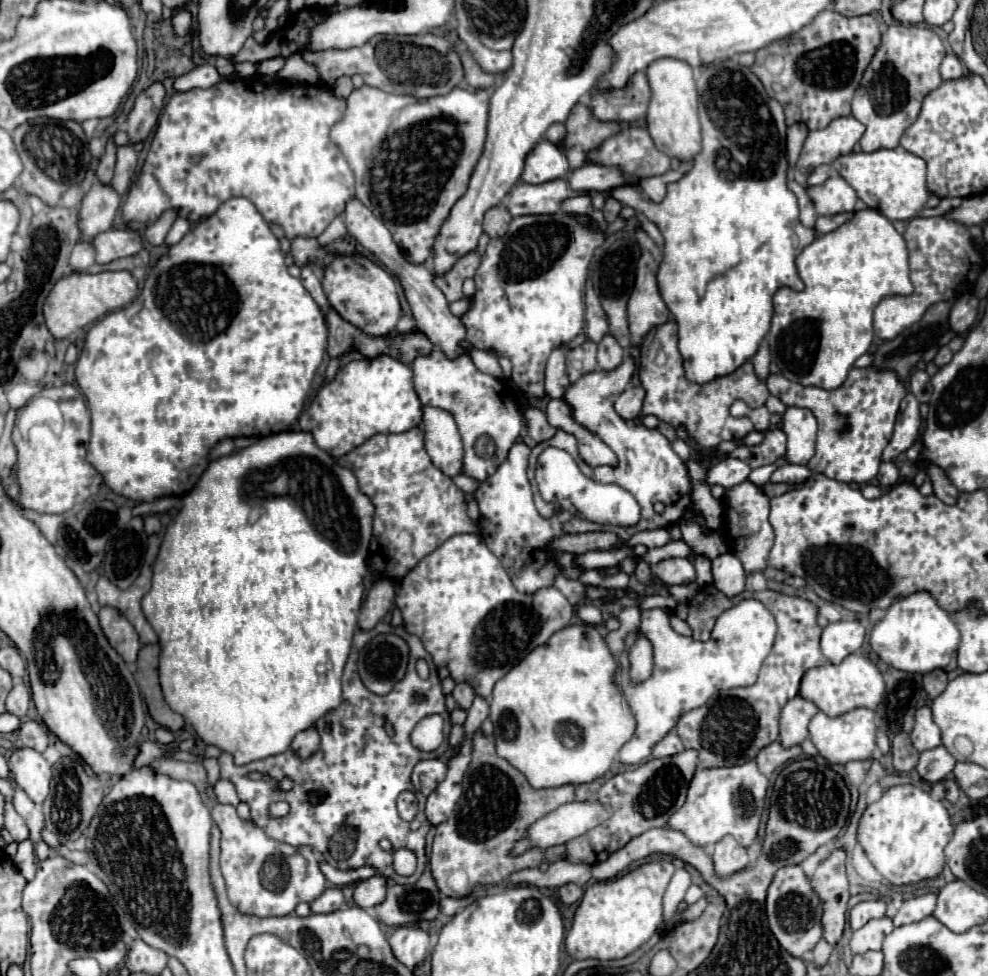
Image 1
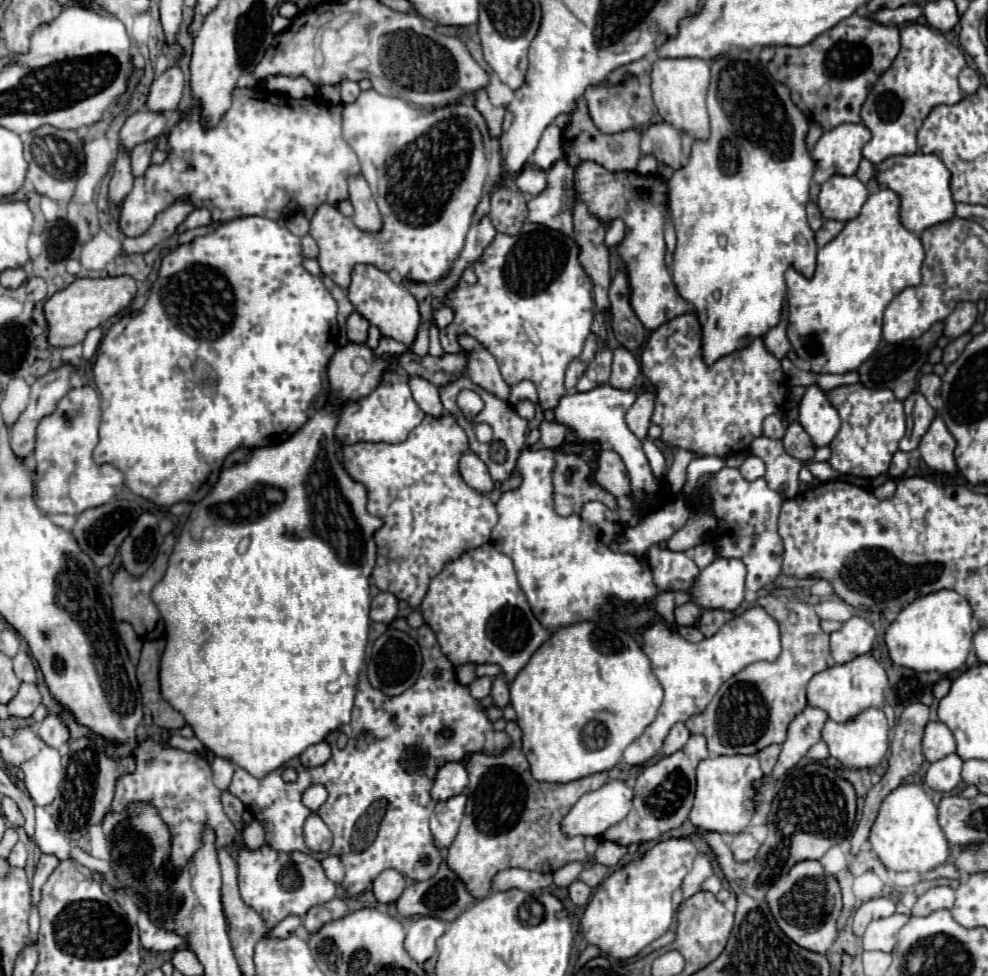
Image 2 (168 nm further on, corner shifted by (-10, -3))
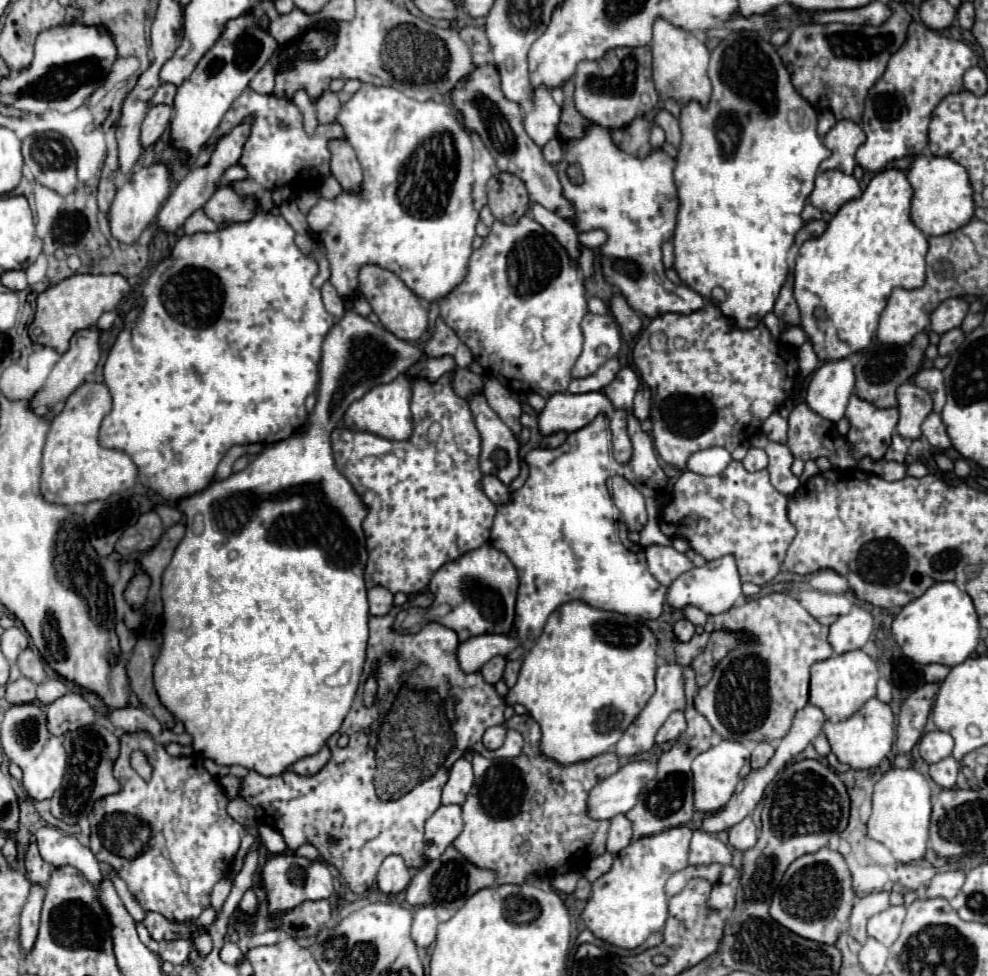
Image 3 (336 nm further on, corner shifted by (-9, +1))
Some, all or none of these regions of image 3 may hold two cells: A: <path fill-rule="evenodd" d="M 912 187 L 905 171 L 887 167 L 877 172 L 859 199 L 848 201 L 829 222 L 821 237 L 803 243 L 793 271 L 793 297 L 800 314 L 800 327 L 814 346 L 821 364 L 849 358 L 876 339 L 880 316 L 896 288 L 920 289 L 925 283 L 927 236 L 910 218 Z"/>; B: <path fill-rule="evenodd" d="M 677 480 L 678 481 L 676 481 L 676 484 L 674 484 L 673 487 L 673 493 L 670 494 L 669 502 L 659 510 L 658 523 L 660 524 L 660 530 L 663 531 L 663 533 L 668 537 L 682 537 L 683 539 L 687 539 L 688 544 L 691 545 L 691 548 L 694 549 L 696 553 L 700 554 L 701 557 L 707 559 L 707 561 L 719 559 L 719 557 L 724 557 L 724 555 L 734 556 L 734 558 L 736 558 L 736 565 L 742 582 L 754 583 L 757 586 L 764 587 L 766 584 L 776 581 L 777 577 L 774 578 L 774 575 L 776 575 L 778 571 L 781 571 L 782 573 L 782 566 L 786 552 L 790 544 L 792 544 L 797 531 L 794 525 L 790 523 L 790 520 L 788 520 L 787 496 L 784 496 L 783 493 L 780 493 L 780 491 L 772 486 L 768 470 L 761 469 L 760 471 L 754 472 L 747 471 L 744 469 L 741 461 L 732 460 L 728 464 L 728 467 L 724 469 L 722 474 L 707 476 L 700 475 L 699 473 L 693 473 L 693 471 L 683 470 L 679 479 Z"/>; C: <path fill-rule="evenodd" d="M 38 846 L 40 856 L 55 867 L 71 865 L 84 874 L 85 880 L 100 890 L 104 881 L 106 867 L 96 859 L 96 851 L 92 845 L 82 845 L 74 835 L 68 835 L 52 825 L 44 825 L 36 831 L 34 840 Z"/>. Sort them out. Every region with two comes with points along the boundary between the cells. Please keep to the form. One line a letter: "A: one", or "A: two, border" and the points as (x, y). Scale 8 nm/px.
A: one
B: one
C: one

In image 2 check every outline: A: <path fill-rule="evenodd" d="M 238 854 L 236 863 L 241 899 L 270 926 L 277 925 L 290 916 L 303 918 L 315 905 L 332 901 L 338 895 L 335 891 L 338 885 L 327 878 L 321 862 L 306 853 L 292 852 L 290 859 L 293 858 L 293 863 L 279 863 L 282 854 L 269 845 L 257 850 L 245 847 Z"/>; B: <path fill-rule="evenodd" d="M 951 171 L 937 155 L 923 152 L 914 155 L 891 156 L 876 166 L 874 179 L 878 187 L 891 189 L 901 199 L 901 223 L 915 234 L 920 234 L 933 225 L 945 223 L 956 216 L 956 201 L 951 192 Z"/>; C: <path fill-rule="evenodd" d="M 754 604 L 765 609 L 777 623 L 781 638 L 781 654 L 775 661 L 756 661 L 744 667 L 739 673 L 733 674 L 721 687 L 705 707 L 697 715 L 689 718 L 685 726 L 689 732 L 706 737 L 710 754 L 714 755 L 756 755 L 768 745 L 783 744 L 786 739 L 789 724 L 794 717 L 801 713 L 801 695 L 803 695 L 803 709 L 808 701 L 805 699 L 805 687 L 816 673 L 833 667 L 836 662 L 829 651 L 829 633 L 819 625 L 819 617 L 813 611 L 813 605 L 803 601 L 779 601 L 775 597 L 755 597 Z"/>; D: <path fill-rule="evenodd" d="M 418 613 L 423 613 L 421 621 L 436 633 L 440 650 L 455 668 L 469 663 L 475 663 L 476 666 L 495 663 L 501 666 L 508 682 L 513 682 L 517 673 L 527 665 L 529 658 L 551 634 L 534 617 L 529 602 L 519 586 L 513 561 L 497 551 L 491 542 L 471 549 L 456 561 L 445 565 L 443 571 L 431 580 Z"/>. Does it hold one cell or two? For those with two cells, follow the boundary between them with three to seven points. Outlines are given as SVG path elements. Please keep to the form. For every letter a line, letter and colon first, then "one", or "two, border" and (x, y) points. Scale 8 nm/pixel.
A: one
B: one
C: one
D: one

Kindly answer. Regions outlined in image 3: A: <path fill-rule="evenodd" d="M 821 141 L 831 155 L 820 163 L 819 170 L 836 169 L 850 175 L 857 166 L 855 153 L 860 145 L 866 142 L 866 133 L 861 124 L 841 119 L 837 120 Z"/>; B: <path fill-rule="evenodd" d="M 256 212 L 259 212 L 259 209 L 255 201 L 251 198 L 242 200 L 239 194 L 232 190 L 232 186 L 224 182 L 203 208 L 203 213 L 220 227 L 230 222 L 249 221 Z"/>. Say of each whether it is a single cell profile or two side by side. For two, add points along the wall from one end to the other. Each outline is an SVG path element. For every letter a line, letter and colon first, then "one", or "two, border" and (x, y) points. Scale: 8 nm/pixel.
A: one
B: one

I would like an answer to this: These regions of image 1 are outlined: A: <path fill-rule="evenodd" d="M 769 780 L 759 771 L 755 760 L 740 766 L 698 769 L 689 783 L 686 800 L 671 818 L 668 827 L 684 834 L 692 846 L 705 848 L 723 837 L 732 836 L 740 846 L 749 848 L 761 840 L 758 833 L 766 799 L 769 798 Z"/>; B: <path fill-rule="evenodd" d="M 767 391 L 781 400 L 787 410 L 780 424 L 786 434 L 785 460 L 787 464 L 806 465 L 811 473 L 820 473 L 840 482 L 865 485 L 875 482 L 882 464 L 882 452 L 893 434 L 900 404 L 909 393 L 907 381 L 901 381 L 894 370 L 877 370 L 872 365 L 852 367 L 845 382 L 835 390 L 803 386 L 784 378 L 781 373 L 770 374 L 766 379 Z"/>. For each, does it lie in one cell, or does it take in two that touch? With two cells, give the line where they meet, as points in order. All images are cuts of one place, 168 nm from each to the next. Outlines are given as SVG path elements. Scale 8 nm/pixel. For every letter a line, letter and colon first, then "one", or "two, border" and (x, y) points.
A: one
B: two, border (787, 407), (806, 408), (815, 419), (817, 425), (815, 450), (806, 464)

